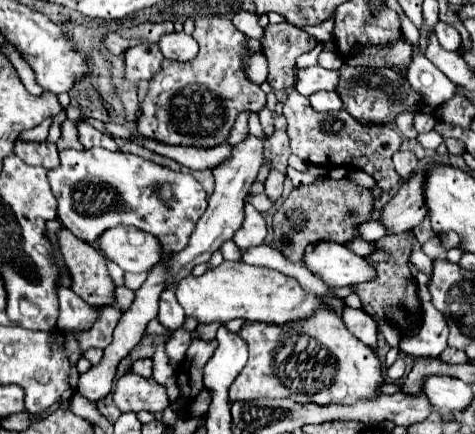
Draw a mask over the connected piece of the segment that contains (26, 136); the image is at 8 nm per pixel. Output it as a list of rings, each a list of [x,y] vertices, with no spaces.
[[[50,121],[42,123],[42,125],[36,125],[34,129],[28,129],[28,131],[22,131],[20,133],[20,139],[22,141],[44,141],[48,137],[48,129],[50,129]]]

